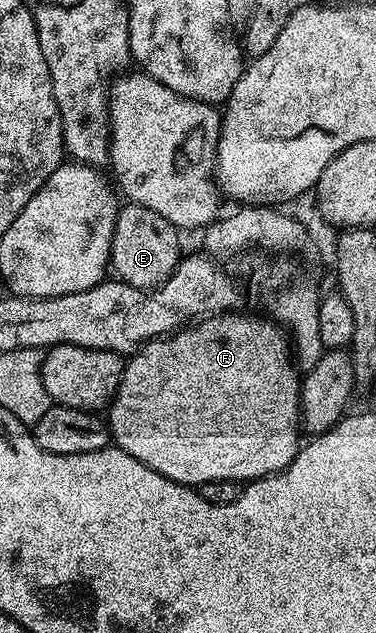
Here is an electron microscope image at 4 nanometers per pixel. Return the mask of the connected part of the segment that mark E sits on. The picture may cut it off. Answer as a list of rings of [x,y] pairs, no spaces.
[[[125,204],[121,208],[112,240],[111,268],[116,269],[115,276],[136,289],[151,291],[166,284],[180,261],[181,230],[176,229],[162,215],[150,211],[150,207]]]

